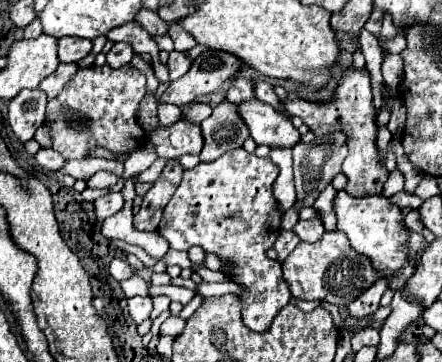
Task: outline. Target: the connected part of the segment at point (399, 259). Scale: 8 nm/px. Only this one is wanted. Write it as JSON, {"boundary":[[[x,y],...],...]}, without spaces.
{"boundary":[[[340,190],[336,194],[334,212],[338,218],[338,230],[342,230],[348,236],[354,250],[370,256],[376,270],[380,270],[384,276],[392,278],[390,288],[394,288],[394,290],[402,288],[406,284],[406,280],[414,274],[414,264],[406,262],[408,230],[404,226],[400,208],[390,204],[388,198],[382,194],[366,196],[366,200],[360,200],[360,198],[354,198],[354,196],[346,194],[344,190]]]}

